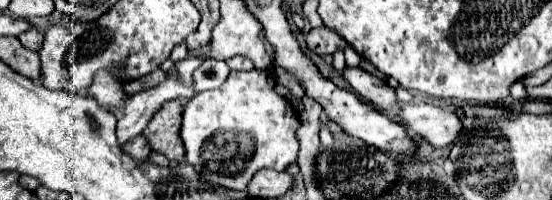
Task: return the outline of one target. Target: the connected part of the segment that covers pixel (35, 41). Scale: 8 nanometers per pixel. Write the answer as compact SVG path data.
M28 28L24 34L20 34L18 36L18 40L20 40L20 44L24 46L24 48L28 48L28 50L40 50L40 46L42 46L42 42L44 42L44 34L38 30L38 28Z

